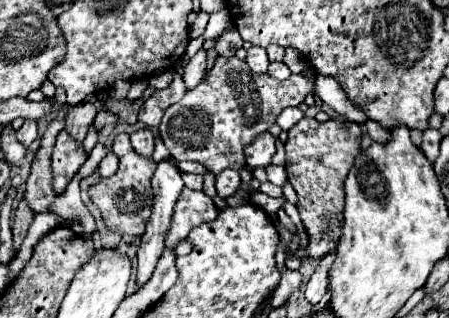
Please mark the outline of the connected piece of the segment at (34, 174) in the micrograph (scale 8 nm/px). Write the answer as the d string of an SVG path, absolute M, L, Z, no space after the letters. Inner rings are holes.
M57 114L57 118L49 124L47 132L41 138L41 146L33 158L33 164L31 164L25 198L31 206L31 210L35 210L35 212L49 212L49 206L53 204L53 200L57 196L53 190L51 150L53 150L57 134L63 130L63 120L65 120L65 114Z

